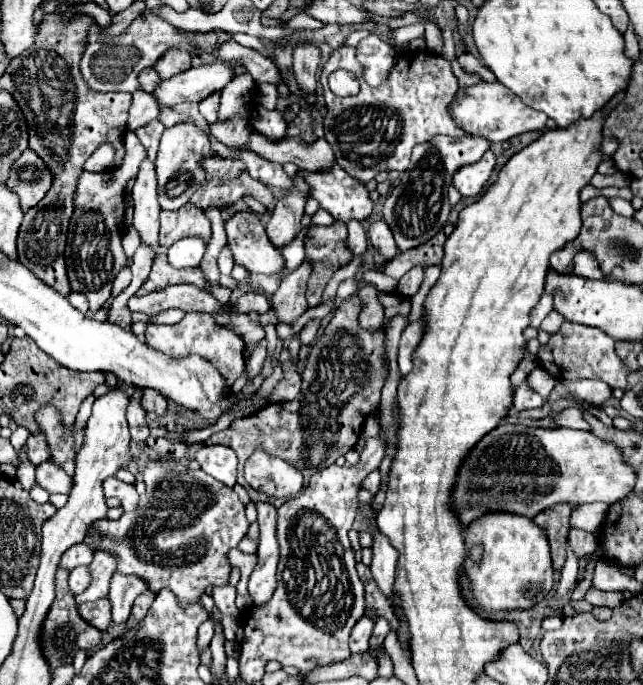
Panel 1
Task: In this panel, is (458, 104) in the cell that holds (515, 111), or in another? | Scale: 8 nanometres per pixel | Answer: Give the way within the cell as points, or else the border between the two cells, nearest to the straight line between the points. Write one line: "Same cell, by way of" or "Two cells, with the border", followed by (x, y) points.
Same cell, by way of (485, 115)

